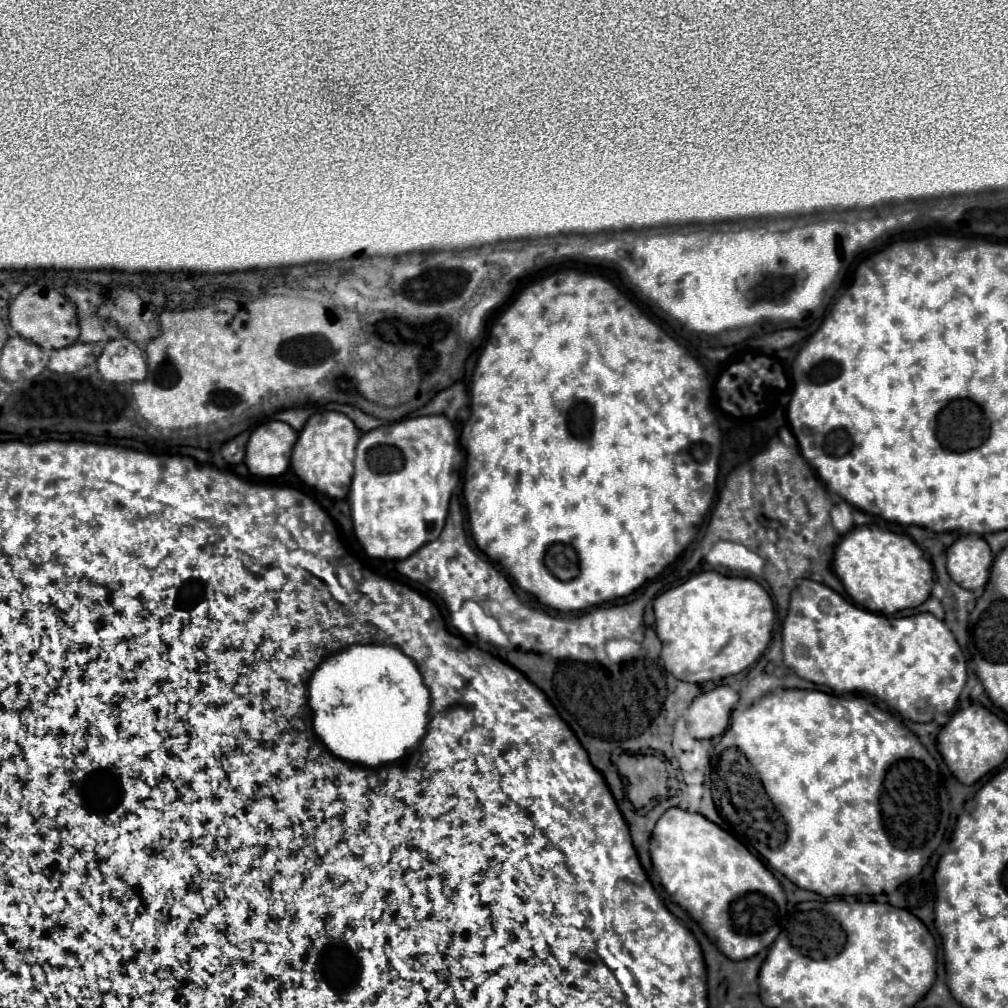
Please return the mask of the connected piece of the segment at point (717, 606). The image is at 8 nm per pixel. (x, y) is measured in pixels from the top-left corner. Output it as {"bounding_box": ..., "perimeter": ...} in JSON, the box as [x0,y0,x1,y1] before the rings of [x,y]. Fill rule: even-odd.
{"bounding_box":[655,572,773,684],"perimeter":[[[701,572],[677,588],[671,588],[655,598],[655,630],[661,640],[661,656],[665,668],[683,682],[703,684],[721,680],[749,668],[765,652],[773,628],[773,602],[769,594],[751,578],[729,578],[717,572]]]}

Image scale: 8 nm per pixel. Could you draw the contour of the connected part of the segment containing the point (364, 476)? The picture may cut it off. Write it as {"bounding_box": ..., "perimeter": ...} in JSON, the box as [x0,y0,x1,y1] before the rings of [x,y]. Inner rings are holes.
{"bounding_box":[347,414,461,560],"perimeter":[[[441,414],[405,418],[387,426],[379,426],[361,436],[355,450],[355,476],[347,500],[351,506],[355,536],[371,558],[403,560],[409,558],[423,544],[439,538],[445,526],[451,492],[461,476],[461,472],[457,472],[459,470],[457,442],[459,442],[457,430]]]}

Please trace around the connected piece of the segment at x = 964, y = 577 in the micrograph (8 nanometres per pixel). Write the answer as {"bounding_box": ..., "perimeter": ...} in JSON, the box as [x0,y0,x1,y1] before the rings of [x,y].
{"bounding_box":[947,536,993,590],"perimeter":[[[963,536],[947,548],[947,572],[965,590],[983,588],[991,564],[993,552],[981,536]]]}

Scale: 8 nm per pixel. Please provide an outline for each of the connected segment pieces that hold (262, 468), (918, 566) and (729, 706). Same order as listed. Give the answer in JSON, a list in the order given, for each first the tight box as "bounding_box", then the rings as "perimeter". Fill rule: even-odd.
[{"bounding_box":[245,420,297,478],"perimeter":[[[279,420],[257,426],[247,442],[245,464],[253,476],[269,478],[281,476],[291,458],[291,450],[297,442],[297,432]]]},{"bounding_box":[833,525,933,614],"perimeter":[[[876,525],[855,526],[849,530],[835,548],[833,568],[848,597],[877,614],[917,608],[931,596],[933,588],[933,566],[923,550],[919,550],[909,536]]]},{"bounding_box":[687,686,739,738],"perimeter":[[[717,686],[705,694],[699,694],[687,714],[687,728],[693,738],[715,738],[721,736],[729,726],[729,716],[737,704],[739,694],[729,686]]]}]

